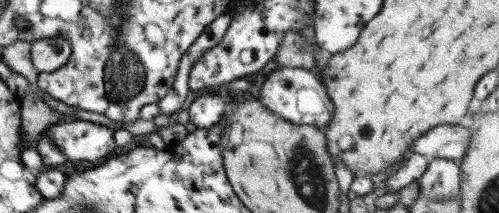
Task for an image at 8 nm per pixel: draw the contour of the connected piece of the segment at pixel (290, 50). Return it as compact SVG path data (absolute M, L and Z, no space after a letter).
M289 31L281 37L281 43L271 60L274 60L278 67L301 68L306 71L314 71L316 65L309 42L301 34Z

